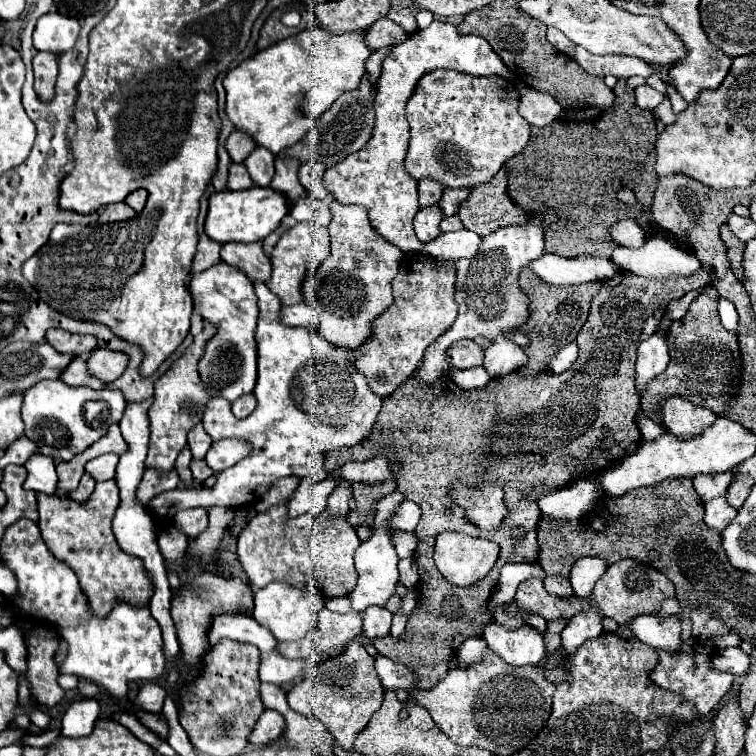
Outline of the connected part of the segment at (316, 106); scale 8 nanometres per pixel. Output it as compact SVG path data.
M307 27L299 35L277 41L271 47L257 51L225 75L223 87L227 91L227 115L233 125L251 135L257 145L267 147L269 151L279 155L283 149L297 143L297 139L301 139L305 131L309 131L315 119L323 111L327 111L327 107L339 95L343 95L345 91L353 91L361 83L361 77L365 75L365 61L371 53L373 49L365 43L365 31L335 35L325 31L323 27Z

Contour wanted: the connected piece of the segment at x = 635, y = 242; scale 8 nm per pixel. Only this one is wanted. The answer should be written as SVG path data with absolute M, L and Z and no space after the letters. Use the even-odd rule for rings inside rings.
M633 219L615 223L610 229L610 234L617 245L627 248L640 248L647 241L647 233Z

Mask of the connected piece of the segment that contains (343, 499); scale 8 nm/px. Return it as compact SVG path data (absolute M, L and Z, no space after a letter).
M339 483L333 493L329 495L329 505L327 505L327 511L333 513L333 515L341 515L345 517L349 513L349 507L347 507L347 501L351 497L351 483Z

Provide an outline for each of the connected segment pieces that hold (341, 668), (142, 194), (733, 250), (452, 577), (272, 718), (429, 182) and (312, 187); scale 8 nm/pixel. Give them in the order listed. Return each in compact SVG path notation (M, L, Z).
M351 641L341 655L333 657L331 661L323 661L307 679L289 689L289 707L301 715L317 717L341 747L353 749L353 739L365 729L371 715L383 703L385 689L373 663L375 659L365 651L365 647L357 641Z
M137 189L137 191L133 191L133 193L129 193L125 197L125 203L131 205L137 213L145 207L145 201L147 201L147 191L145 189Z
M721 225L719 227L719 233L721 233L721 241L725 243L727 247L727 257L729 257L729 267L733 271L733 275L737 279L743 279L743 271L741 271L741 259L743 259L743 249L745 249L745 243L741 243L731 231L727 225Z
M443 531L437 535L435 565L443 573L443 577L453 585L469 587L481 581L493 569L497 557L499 557L499 547L493 541L477 539L477 537L469 537L465 533L453 533L453 531Z
M265 709L265 713L259 717L255 729L249 735L249 743L265 743L271 747L281 747L281 739L285 735L285 719L281 713L273 711L273 709Z
M421 179L417 191L419 191L419 205L421 207L437 205L443 195L443 187L437 187L437 183L433 183L433 179Z
M305 163L299 171L299 177L305 185L305 189L309 191L311 197L315 199L321 199L323 203L331 203L333 201L333 195L323 187L323 173L325 173L325 163Z

